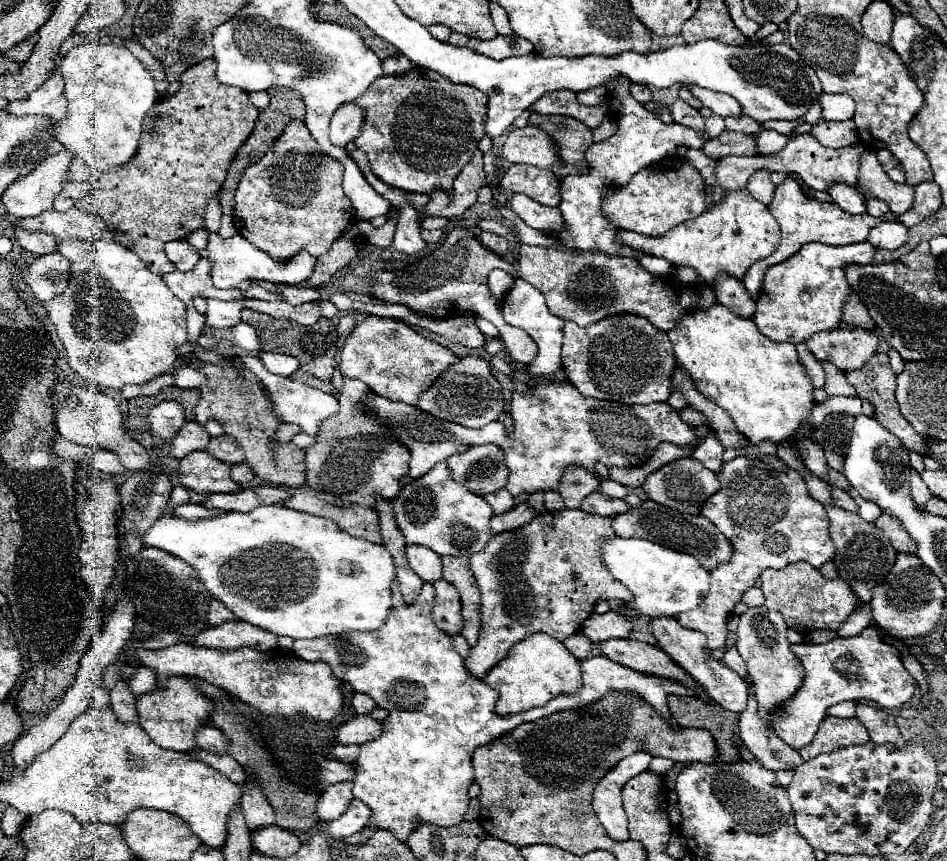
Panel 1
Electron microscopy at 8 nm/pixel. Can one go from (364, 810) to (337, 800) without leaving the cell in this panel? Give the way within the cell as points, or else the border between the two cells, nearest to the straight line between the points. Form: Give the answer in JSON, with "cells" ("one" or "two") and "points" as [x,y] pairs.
{"cells":"two","points":[[325,826],[330,821],[338,819],[342,813],[345,813],[355,798]]}

